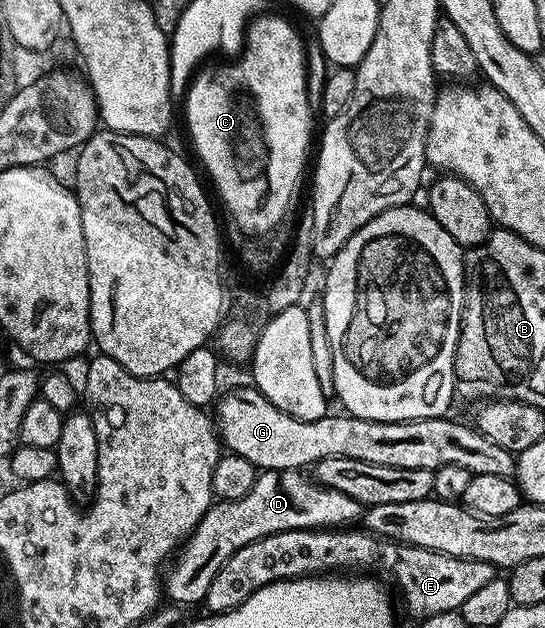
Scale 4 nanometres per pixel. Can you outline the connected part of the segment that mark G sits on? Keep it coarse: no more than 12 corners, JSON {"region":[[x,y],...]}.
{"region":[[222,393],[224,449],[258,471],[324,458],[513,478],[514,451],[449,416],[308,422]]}

